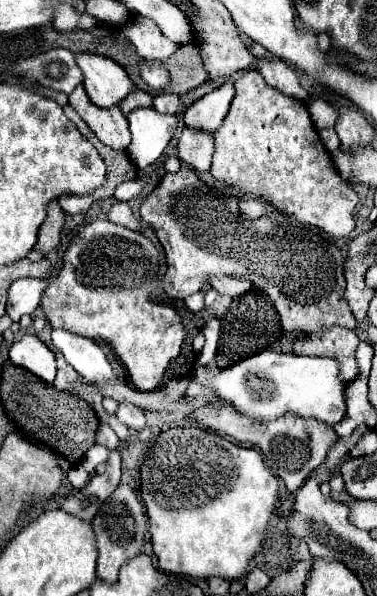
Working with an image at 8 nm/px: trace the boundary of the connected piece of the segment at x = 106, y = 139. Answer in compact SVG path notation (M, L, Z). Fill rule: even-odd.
M79 84L69 94L69 104L79 112L79 116L87 122L87 126L103 144L107 144L113 150L125 150L129 146L131 132L127 128L127 118L123 116L119 106L99 108L91 104L83 84Z

